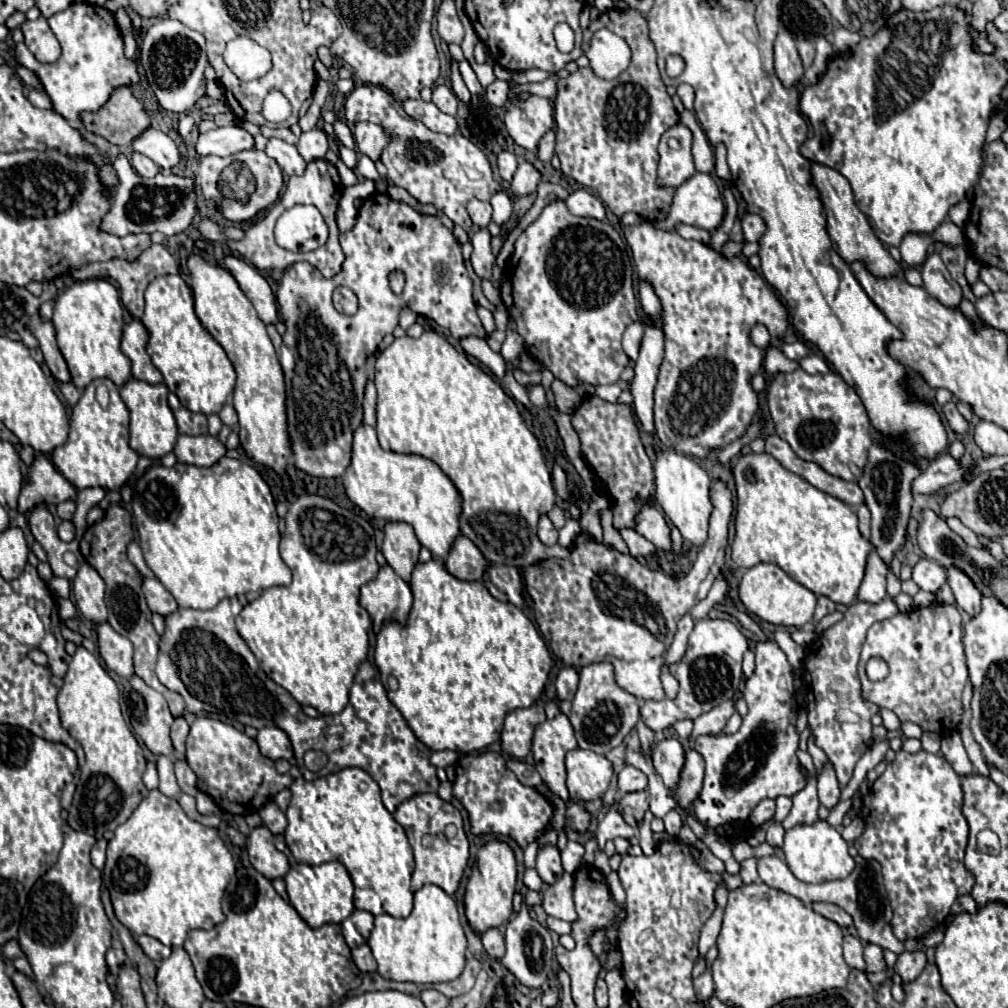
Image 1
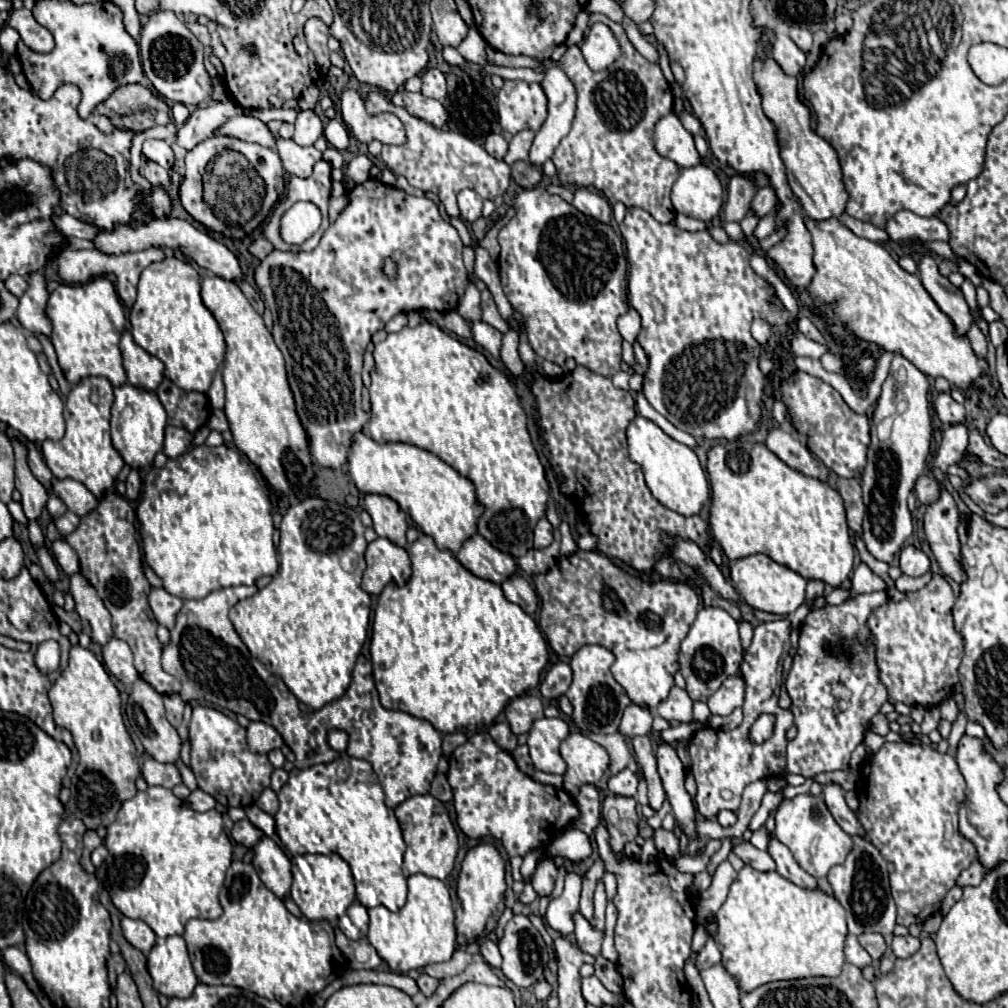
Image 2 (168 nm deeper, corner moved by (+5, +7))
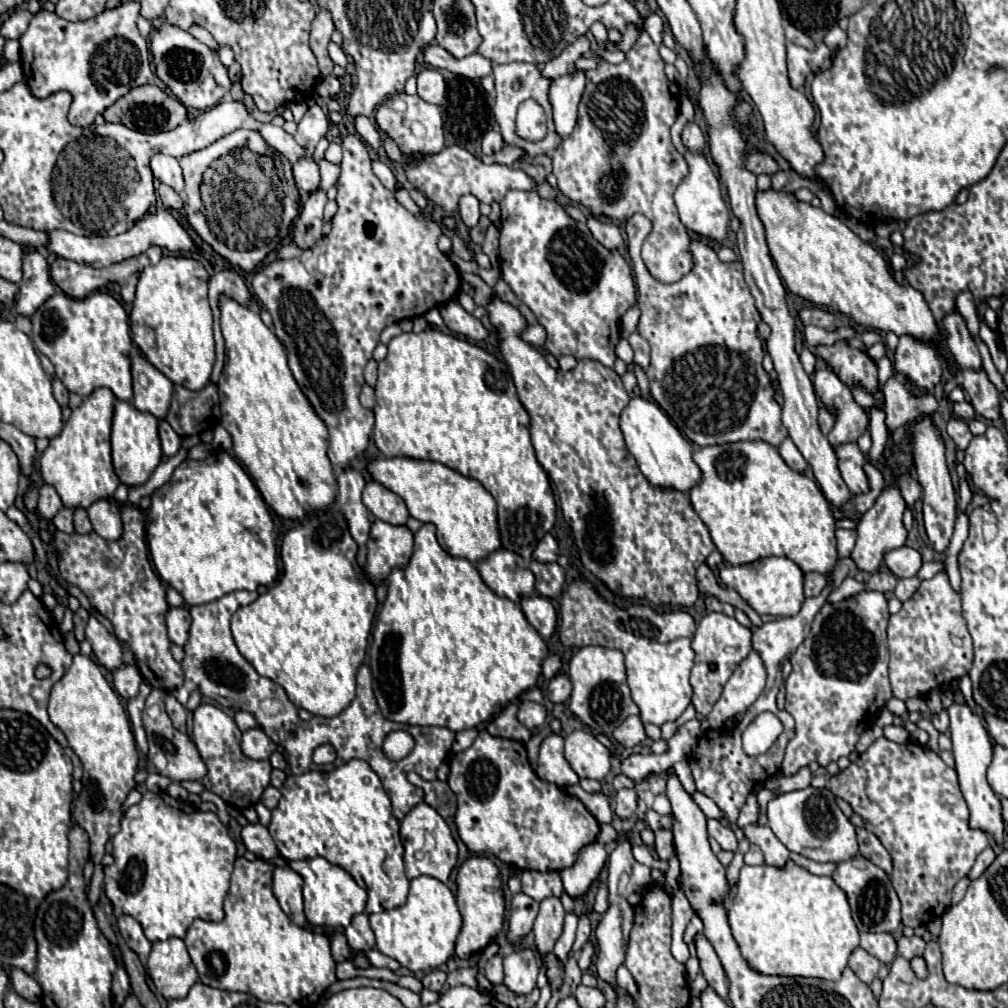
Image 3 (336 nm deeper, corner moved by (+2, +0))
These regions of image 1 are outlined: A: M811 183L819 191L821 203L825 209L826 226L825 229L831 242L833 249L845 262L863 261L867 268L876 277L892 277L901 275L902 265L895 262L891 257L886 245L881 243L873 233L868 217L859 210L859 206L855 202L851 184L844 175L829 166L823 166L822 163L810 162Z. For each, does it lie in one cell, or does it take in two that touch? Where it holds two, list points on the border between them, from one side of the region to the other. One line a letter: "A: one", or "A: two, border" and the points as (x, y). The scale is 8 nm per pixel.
A: one

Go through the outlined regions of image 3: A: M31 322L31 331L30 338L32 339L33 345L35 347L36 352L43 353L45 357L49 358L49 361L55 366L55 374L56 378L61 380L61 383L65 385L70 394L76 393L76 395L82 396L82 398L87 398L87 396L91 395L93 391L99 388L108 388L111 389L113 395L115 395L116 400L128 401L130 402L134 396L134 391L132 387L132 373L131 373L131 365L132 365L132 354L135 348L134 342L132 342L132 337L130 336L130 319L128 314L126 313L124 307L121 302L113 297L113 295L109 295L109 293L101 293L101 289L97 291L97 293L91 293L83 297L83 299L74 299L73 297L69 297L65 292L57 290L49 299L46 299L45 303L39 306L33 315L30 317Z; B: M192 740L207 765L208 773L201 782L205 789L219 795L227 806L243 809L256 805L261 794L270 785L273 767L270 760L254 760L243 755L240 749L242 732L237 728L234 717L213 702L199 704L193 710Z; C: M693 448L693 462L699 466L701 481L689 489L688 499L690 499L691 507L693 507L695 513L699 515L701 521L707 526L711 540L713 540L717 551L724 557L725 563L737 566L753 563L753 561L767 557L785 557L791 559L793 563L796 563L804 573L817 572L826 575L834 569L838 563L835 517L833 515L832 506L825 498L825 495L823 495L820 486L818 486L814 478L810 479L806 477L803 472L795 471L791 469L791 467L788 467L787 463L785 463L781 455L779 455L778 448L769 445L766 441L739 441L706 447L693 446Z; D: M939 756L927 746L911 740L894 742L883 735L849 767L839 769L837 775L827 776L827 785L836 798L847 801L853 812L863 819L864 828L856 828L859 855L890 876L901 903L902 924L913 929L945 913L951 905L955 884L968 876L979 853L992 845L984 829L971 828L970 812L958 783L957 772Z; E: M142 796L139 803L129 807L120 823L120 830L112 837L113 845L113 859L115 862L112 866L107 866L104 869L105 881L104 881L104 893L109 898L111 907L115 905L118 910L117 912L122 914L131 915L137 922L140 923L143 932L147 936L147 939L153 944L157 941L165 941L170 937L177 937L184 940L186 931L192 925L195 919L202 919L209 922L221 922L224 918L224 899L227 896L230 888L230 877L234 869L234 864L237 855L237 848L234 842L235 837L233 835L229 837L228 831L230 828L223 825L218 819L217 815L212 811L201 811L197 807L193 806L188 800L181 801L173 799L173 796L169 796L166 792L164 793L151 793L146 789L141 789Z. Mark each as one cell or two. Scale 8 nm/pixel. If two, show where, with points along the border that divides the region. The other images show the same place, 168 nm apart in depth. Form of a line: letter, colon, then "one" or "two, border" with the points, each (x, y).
A: one
B: one
C: one
D: two, border (864, 828), (876, 837), (890, 855), (891, 875)
E: one

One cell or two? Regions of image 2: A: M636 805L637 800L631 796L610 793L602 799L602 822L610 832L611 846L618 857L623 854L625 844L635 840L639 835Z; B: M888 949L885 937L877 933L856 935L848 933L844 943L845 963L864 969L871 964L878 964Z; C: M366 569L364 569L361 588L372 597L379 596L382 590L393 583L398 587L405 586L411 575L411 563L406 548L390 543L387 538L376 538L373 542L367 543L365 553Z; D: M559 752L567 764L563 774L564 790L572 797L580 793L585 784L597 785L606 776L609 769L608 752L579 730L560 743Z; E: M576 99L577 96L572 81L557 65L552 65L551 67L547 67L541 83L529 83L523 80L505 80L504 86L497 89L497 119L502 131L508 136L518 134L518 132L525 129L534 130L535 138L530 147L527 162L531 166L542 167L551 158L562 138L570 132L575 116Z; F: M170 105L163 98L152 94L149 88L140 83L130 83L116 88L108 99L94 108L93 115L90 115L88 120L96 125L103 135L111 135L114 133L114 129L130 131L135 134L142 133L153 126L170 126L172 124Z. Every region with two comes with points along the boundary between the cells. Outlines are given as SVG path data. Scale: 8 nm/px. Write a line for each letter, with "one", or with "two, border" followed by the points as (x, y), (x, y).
A: one
B: two, border (857, 937), (857, 941), (871, 957), (873, 963)
C: one
D: one
E: two, border (541, 83), (540, 85), (546, 98), (546, 116), (535, 133)
F: two, border (93, 115), (105, 115), (115, 128)

